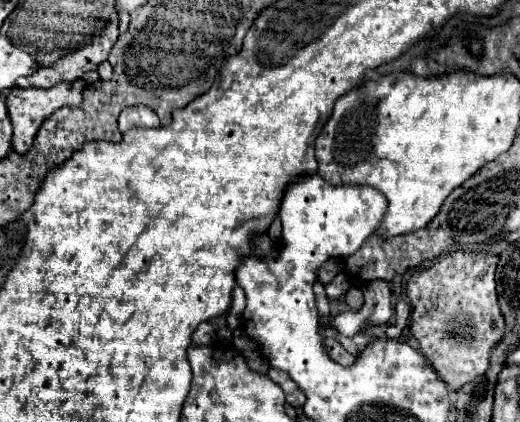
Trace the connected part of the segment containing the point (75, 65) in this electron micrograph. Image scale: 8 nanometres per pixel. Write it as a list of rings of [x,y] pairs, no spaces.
[[[108,23],[108,27],[92,43],[62,57],[60,61],[56,61],[50,67],[40,67],[34,75],[28,77],[30,85],[48,89],[62,81],[82,79],[84,73],[96,71],[98,65],[108,59],[108,53],[112,49],[112,45],[116,43],[116,39],[118,39],[118,27]]]

